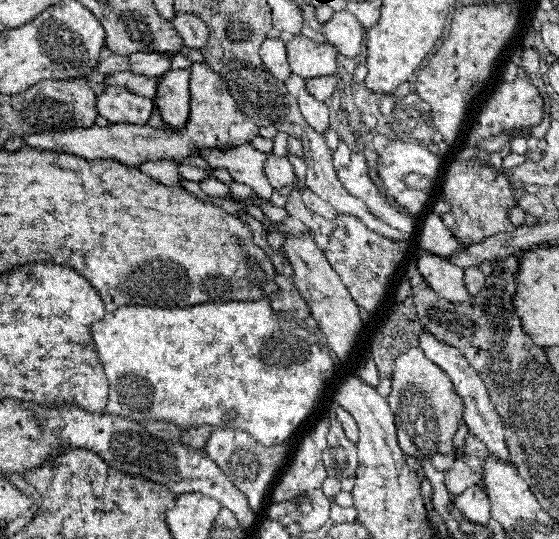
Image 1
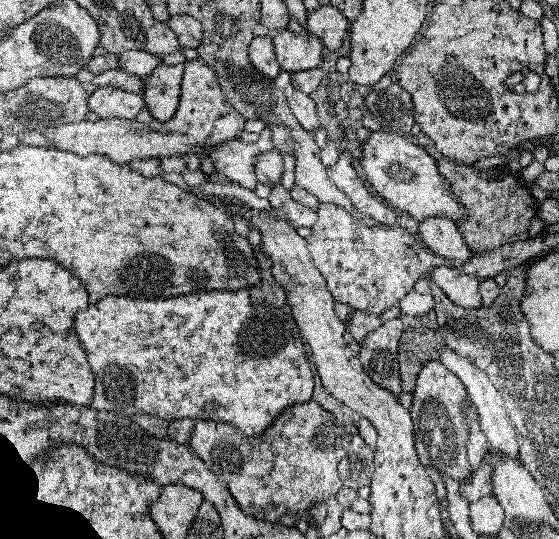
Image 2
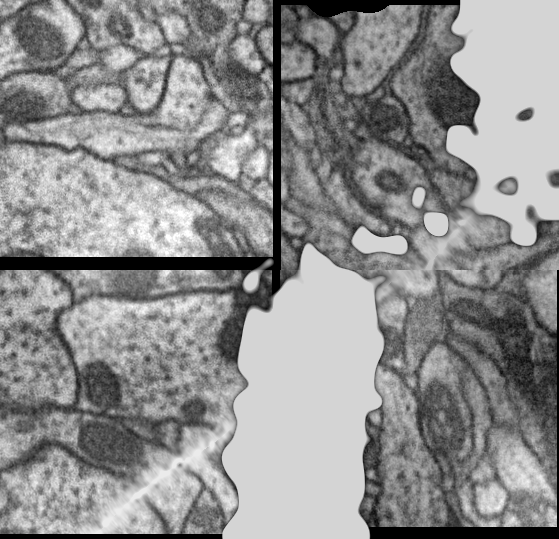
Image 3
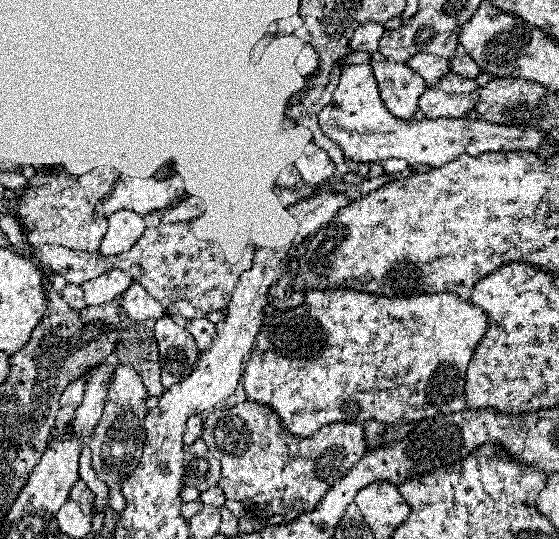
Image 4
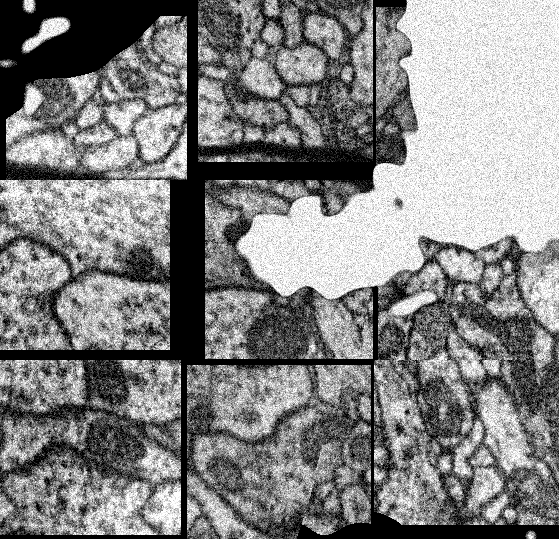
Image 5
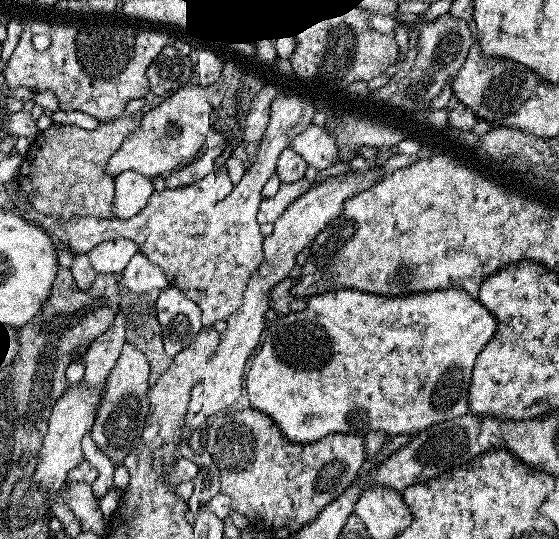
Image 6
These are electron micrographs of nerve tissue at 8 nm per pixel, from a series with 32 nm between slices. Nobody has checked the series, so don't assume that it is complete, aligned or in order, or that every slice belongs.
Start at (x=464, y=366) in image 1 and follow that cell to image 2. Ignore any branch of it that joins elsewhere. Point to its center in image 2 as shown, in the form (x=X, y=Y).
(x=496, y=425)

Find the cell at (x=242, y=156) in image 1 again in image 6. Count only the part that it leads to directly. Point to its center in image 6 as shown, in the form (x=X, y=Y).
(x=317, y=148)

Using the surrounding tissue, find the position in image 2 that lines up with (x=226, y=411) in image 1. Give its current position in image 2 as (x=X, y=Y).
(x=208, y=402)

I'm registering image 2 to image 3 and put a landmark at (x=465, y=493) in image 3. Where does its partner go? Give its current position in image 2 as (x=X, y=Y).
(x=460, y=512)

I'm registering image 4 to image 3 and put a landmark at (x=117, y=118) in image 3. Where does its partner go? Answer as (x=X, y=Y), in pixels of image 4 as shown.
(x=426, y=125)

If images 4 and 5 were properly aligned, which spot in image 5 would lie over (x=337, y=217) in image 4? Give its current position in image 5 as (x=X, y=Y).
(x=238, y=218)

